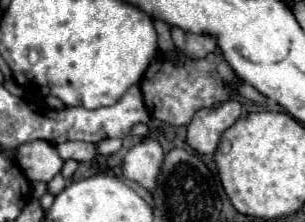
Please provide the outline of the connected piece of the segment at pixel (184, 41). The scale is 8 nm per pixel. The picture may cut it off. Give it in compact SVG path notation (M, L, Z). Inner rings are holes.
M171 28L173 42L179 50L183 50L191 58L203 58L209 52L215 52L217 40L211 34L189 34L181 28Z

